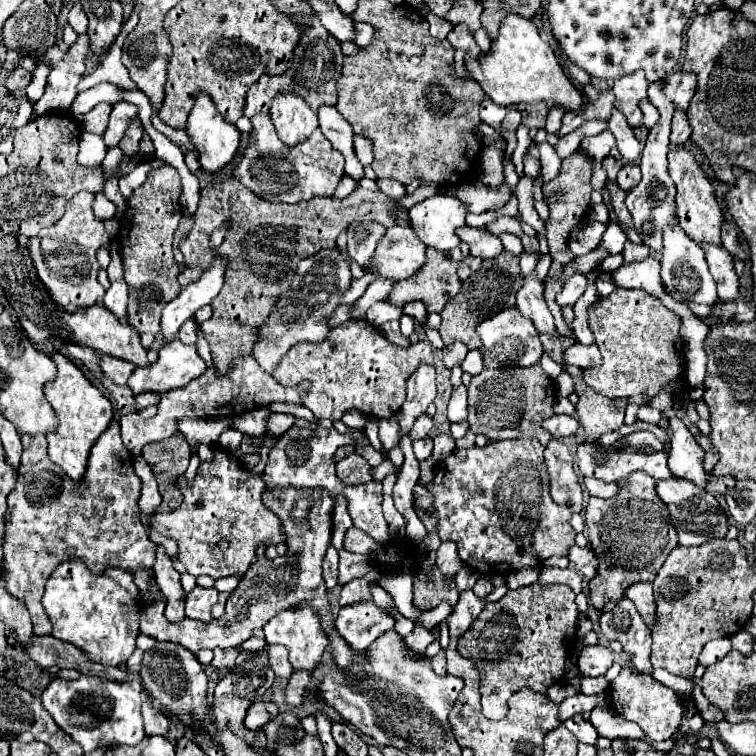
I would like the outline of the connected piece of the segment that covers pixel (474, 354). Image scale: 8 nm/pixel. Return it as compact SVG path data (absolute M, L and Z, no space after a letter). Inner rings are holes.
M471 349L463 361L463 371L469 375L479 375L483 371L483 357L479 349Z

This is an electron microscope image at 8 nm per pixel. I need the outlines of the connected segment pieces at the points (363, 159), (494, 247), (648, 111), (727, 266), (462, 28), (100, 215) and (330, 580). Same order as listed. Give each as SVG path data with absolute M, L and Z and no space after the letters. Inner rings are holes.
M355 134L354 135L354 149L357 158L361 162L361 164L365 166L370 166L373 161L373 148L372 143L363 139L364 137Z
M461 227L457 229L457 237L461 241L465 241L469 245L469 251L473 257L479 257L479 259L491 259L491 257L497 257L501 251L503 251L503 245L499 241L499 237L487 233L485 229L473 229L473 227Z
M643 99L643 101L639 103L639 107L641 107L641 113L643 113L643 123L651 129L651 127L657 123L657 119L659 119L657 109L651 105L649 99Z
M701 245L709 271L717 283L717 295L721 301L733 301L739 297L739 277L733 269L733 259L725 247Z
M455 25L447 39L449 39L449 43L451 43L455 49L463 49L463 51L469 53L471 57L481 55L481 51L479 51L479 47L477 47L477 43L475 43L475 39L473 39L473 35L471 35L471 31L469 31L467 25Z
M95 195L95 201L93 201L93 213L97 219L105 221L105 219L111 219L115 215L115 205L105 197L105 195Z
M331 545L331 547L327 549L325 561L323 561L323 579L325 579L327 589L333 589L333 587L337 585L337 561L339 561L337 549Z

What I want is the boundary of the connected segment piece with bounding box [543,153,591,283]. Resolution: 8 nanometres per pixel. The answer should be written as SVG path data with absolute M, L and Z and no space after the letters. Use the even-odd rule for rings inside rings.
M573 153L571 157L567 157L561 163L559 175L553 177L551 181L543 183L543 195L549 197L551 193L559 193L559 199L555 203L549 203L549 219L545 221L545 237L549 241L549 255L551 255L551 269L549 269L549 277L559 283L565 265L573 259L571 249L567 247L567 239L573 227L577 227L581 223L581 219L585 219L587 209L591 205L591 165L587 163L587 159L581 153Z

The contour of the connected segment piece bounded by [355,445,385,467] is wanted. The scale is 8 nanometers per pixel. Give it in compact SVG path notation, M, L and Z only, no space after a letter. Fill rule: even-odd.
M363 445L363 447L355 447L355 453L359 453L371 467L377 467L377 465L381 465L383 461L385 461L385 455L383 453L379 453L379 451L375 451L371 445Z

